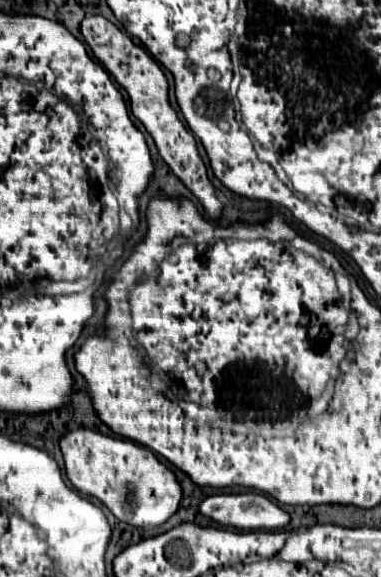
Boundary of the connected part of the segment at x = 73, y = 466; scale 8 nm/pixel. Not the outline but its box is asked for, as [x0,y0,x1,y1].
[61,429,183,527]

